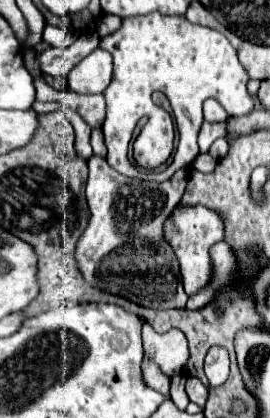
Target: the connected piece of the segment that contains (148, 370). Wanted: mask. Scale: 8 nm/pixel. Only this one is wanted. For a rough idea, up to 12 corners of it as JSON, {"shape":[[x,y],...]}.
{"shape":[[147,357],[142,361],[143,380],[148,387],[170,393],[170,377]]}

